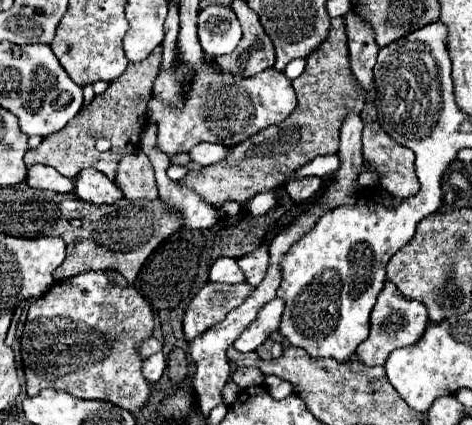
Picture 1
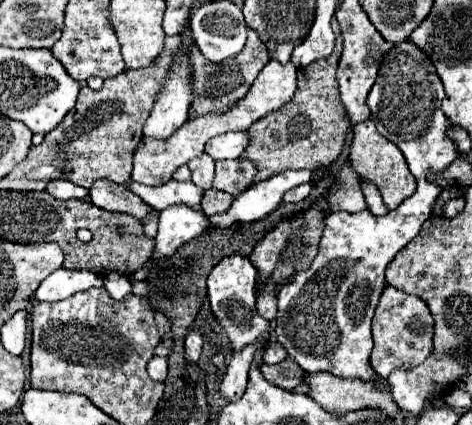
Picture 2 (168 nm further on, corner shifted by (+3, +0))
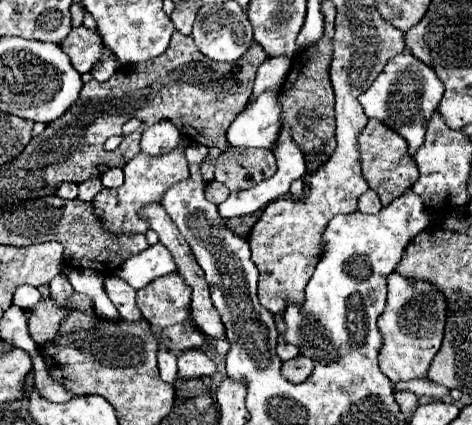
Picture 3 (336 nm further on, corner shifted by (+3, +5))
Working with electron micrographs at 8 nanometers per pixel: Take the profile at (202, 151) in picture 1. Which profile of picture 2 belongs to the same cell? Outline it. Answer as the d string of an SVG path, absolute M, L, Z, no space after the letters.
M224 133L224 135L218 135L218 137L212 137L204 151L220 161L220 159L238 159L240 153L246 149L248 145L248 135L246 133Z

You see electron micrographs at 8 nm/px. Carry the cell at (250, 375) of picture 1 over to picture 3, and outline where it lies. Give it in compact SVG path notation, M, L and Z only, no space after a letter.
M298 356L296 360L288 360L282 364L282 374L290 382L304 382L314 370L314 362L306 356Z

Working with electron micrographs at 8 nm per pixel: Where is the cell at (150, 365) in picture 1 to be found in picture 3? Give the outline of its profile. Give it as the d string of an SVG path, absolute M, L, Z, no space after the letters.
M160 348L158 352L158 368L160 368L160 378L164 382L174 382L178 376L178 366L176 366L176 354Z

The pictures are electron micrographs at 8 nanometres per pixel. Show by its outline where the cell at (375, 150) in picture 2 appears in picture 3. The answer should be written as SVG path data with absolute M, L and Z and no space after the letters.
M374 118L368 120L366 128L358 136L358 144L362 150L364 180L380 196L382 206L388 206L394 198L402 196L418 180L418 166L414 158L408 154L406 140L392 128L384 126L380 120L374 120Z

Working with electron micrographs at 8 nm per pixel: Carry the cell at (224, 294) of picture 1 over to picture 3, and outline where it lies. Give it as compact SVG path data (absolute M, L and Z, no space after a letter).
M186 350L178 356L178 378L204 378L216 372L216 364L202 350Z

